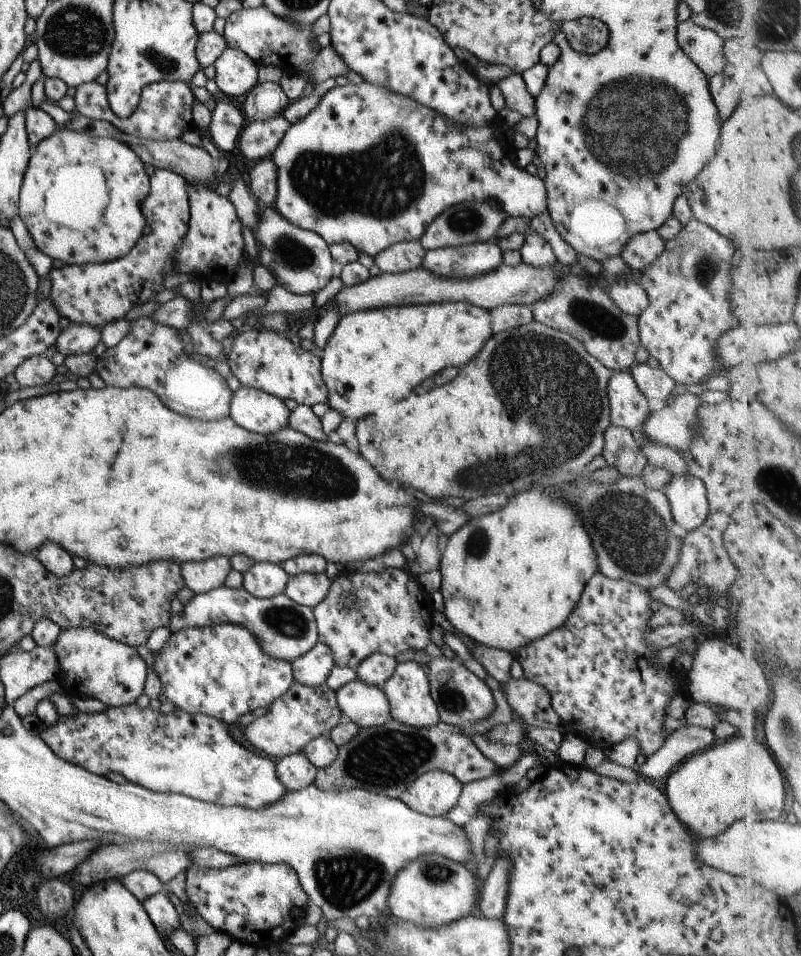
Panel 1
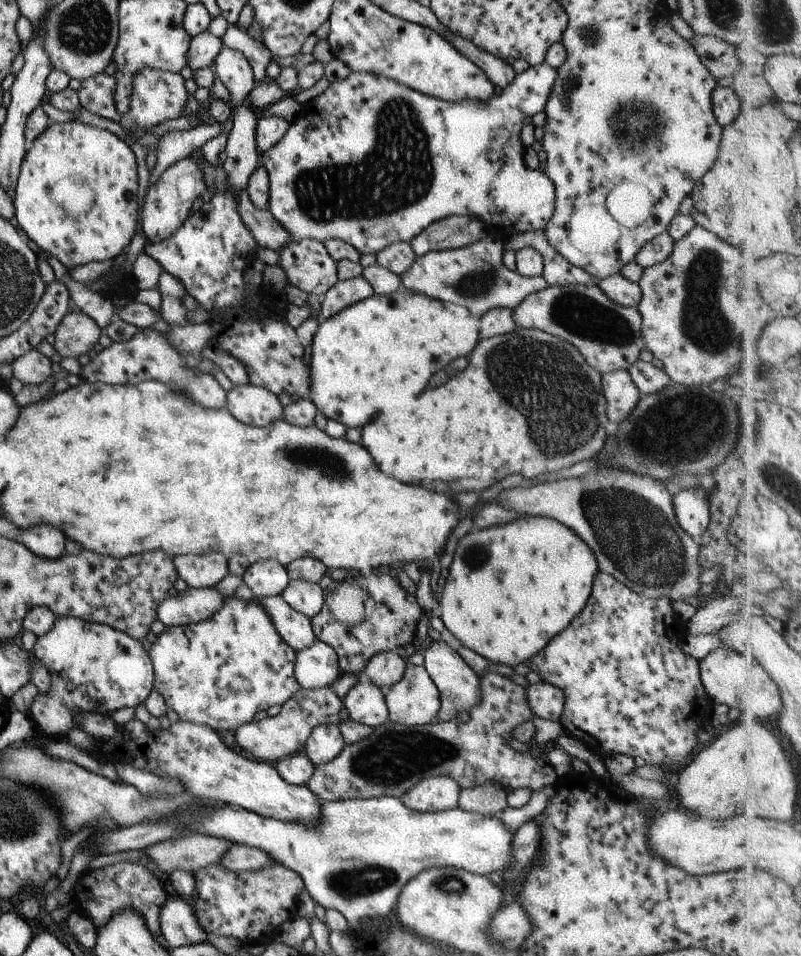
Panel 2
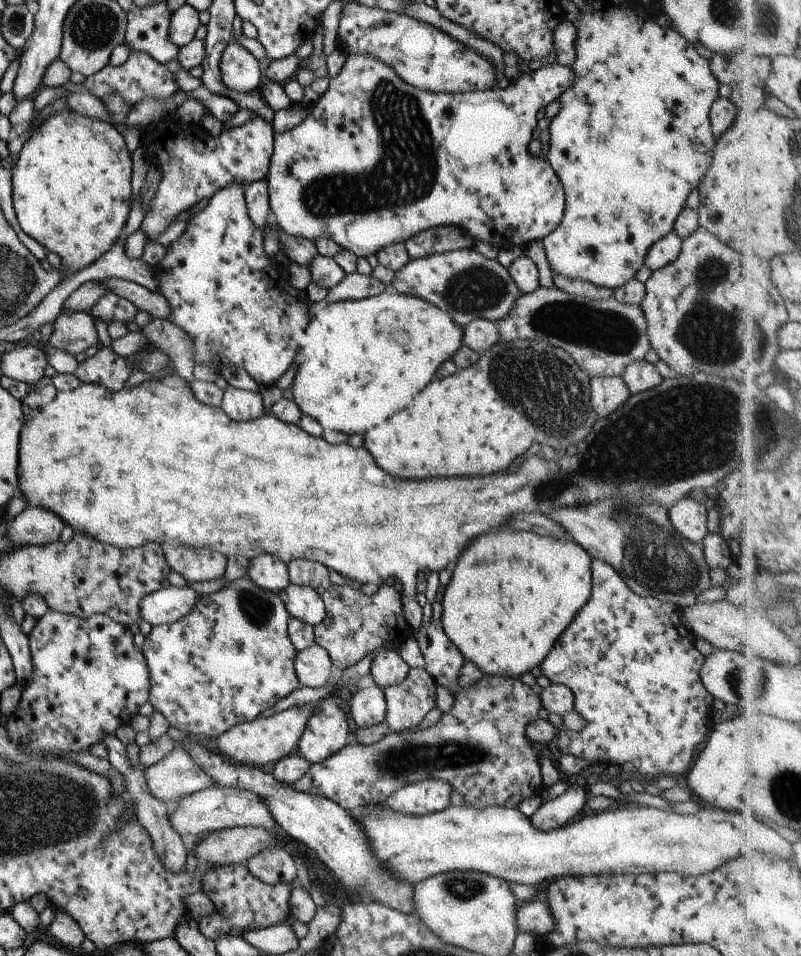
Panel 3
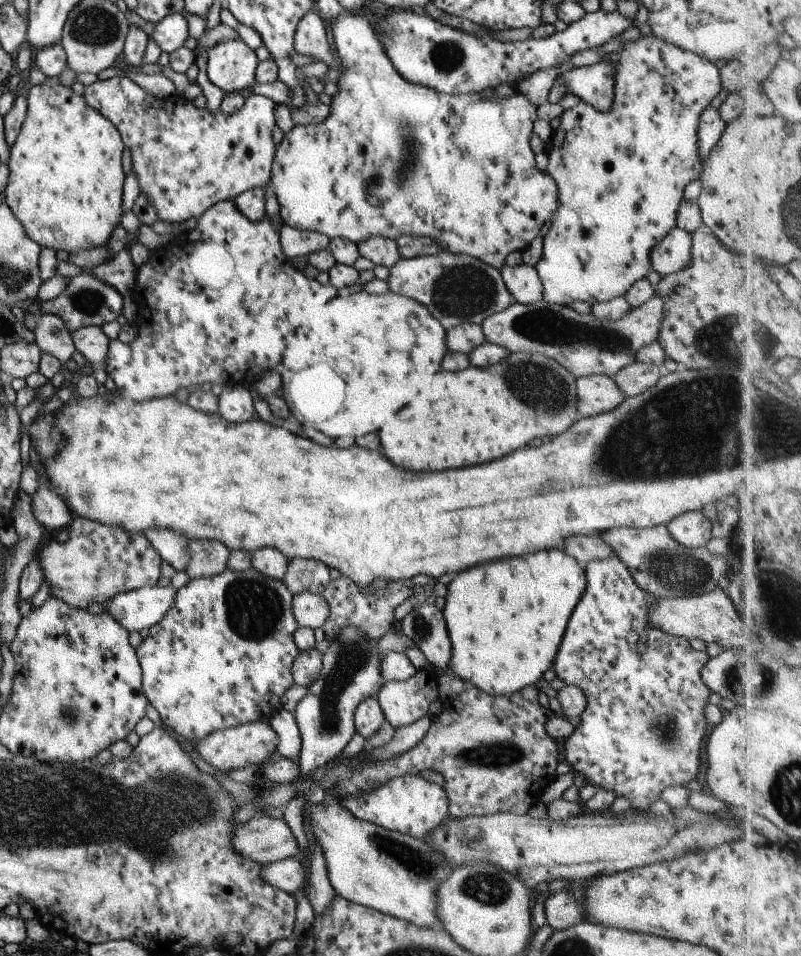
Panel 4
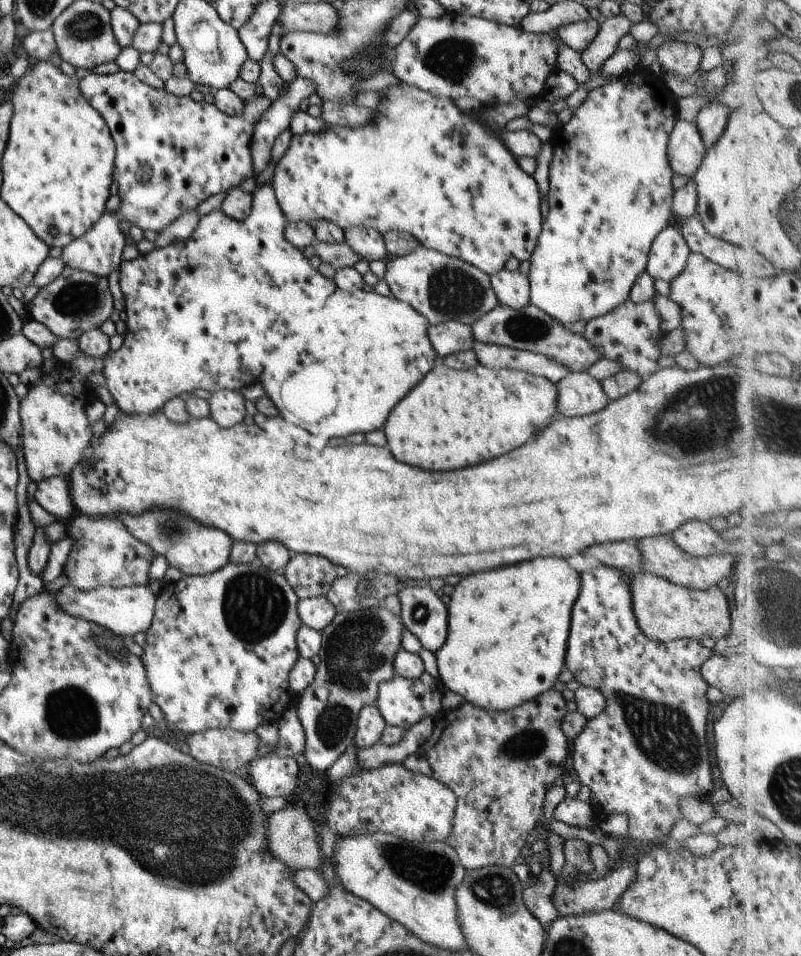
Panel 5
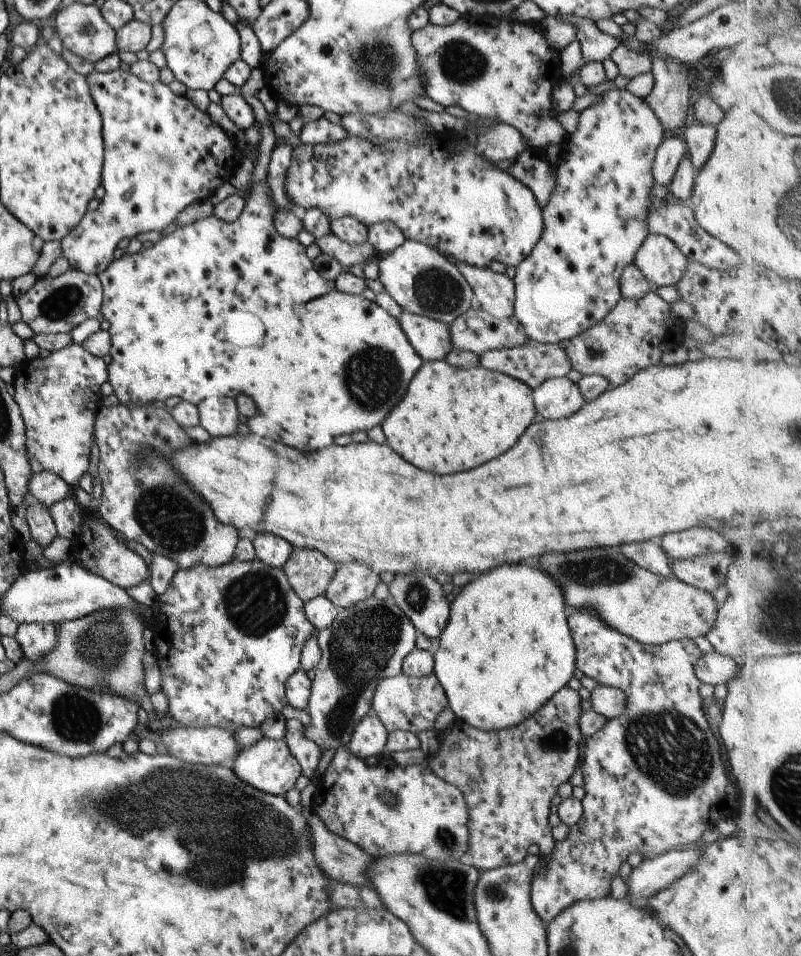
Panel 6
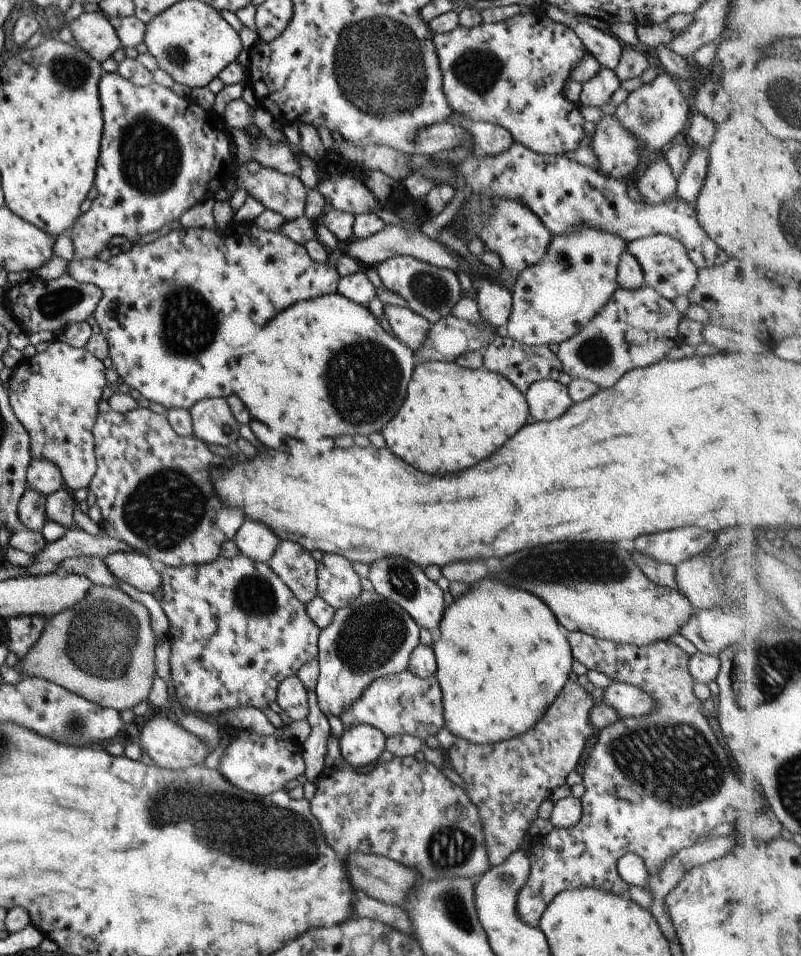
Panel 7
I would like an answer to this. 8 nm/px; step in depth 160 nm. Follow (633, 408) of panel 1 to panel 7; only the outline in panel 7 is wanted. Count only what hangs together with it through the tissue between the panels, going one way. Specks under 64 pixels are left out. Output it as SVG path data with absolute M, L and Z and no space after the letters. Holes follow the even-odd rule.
M551 379L532 382L524 392L524 397L528 406L528 414L535 421L553 420L561 416L573 404L567 387Z

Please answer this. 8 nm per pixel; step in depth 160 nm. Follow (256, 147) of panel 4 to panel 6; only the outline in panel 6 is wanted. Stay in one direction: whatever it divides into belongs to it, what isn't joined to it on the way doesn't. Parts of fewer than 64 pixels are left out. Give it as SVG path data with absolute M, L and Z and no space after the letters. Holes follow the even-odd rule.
M119 69L106 72L92 71L86 76L86 80L89 94L91 94L91 99L95 104L97 112L99 112L102 123L103 163L100 173L100 186L104 189L104 195L99 201L97 208L93 212L85 212L81 220L79 220L79 224L72 230L69 230L60 243L61 257L69 262L70 269L83 272L84 274L95 275L106 270L107 266L114 260L113 250L117 248L117 244L119 244L121 238L135 237L137 234L144 232L162 231L184 208L190 204L208 200L213 191L227 181L227 178L231 174L232 165L236 164L239 160L239 154L231 138L211 120L206 112L197 110L186 97L176 96L165 84L161 84L159 81L153 83L141 82L139 78L135 78L133 74L129 74L129 71L123 72L123 70Z

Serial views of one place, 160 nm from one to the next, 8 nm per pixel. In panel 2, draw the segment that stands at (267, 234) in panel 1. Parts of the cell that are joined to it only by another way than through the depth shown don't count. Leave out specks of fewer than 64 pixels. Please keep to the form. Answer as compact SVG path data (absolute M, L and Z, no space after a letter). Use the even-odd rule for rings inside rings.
M305 239L299 242L288 242L287 246L279 250L278 256L279 260L274 263L283 270L288 283L307 294L324 294L338 281L336 263L325 251L323 243L317 240Z

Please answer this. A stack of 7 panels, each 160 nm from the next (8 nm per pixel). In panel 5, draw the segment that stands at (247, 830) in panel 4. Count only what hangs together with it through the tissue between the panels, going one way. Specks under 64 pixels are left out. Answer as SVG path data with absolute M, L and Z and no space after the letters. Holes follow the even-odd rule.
M290 804L288 808L267 815L265 822L265 838L267 850L273 858L281 860L287 868L293 870L315 869L319 871L319 840L316 821L308 815L306 808L298 804Z

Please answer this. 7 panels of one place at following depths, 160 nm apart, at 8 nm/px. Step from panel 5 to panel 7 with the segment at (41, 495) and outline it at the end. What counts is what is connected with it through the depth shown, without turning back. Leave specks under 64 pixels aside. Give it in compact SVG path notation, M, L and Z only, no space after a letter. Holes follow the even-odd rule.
M31 458L26 470L26 484L29 489L46 497L61 488L61 481L62 476L52 462Z

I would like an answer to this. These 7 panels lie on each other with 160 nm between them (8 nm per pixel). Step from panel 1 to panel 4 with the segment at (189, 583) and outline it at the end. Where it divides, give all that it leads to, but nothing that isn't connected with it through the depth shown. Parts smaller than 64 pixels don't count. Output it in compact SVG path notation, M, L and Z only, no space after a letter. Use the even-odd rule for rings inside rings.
M145 530L143 536L151 544L151 548L172 570L184 572L189 579L199 579L221 574L226 568L229 550L217 540L189 540L171 530Z

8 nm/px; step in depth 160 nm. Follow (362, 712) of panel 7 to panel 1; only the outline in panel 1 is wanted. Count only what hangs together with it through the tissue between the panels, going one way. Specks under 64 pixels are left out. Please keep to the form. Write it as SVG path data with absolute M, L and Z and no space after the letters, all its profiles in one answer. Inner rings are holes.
M415 661L397 663L382 691L389 703L390 718L415 728L429 728L439 721L436 704L429 692L430 684L425 667Z

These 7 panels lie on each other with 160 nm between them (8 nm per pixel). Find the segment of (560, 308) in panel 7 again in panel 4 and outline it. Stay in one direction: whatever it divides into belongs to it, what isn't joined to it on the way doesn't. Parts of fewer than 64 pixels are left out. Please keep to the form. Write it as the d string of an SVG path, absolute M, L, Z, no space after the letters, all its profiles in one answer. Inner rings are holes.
M641 36L633 42L623 41L621 50L611 54L604 54L603 61L615 66L615 78L612 86L613 98L609 110L595 110L593 106L583 101L577 102L573 108L563 111L558 117L559 126L554 130L546 143L547 169L545 173L551 176L557 188L557 208L553 212L547 234L543 239L541 256L535 264L534 270L538 275L542 288L542 300L555 306L569 306L574 301L605 302L613 298L622 297L631 284L646 277L650 270L650 252L659 240L662 240L674 227L676 227L676 213L683 200L685 185L699 179L702 162L697 154L697 120L699 114L715 100L722 96L722 88L718 68L711 62L704 60L691 52L671 46L659 38Z

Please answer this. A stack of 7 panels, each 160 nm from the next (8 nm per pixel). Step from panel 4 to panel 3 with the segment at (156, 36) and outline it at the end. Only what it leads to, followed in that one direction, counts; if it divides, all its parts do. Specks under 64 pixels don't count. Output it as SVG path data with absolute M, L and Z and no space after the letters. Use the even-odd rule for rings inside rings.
M186 3L169 16L167 34L173 46L177 48L187 45L194 39L195 30L199 26L198 12Z

